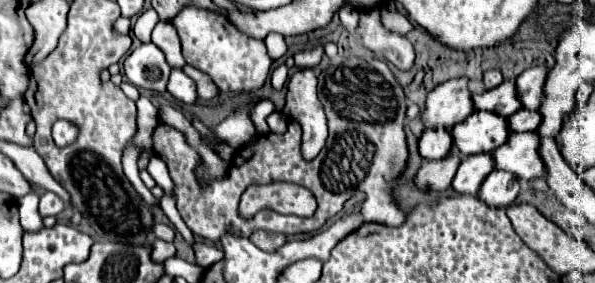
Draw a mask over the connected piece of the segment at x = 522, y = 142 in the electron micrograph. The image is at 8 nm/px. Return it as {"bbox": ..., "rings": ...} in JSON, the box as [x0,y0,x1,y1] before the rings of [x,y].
{"bbox":[491,132,545,180],"rings":[[[523,132],[523,134],[511,134],[505,144],[495,148],[491,152],[495,160],[495,170],[511,172],[517,180],[533,180],[539,176],[545,176],[543,162],[537,154],[539,136],[535,132]]]}

